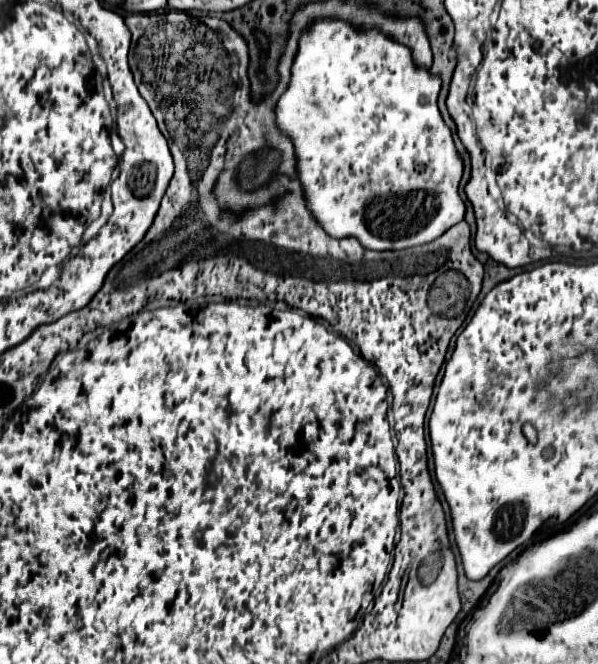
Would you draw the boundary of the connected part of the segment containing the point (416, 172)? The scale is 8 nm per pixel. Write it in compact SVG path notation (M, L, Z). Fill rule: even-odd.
M321 16L309 20L305 30L299 36L297 54L291 64L291 80L287 90L279 96L273 114L275 114L275 126L277 130L287 136L295 146L295 160L297 160L297 178L303 188L303 196L307 202L307 208L311 216L317 220L317 224L333 238L357 238L361 246L369 250L403 250L419 244L427 244L435 238L439 238L447 228L461 222L465 216L465 204L459 198L459 182L463 176L463 160L457 152L457 146L453 142L451 130L445 124L439 106L437 96L441 90L441 76L433 74L431 68L419 66L413 60L411 48L399 44L391 36L383 34L377 28L365 30L355 26L349 20L335 18L335 16Z

